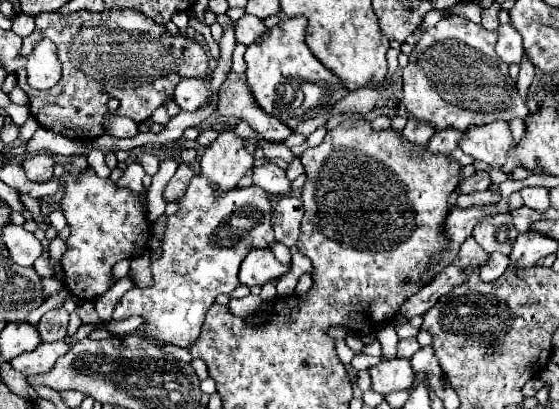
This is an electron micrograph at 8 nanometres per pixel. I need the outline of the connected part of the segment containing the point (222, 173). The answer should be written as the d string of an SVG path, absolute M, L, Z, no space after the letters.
M227 125L215 143L211 143L201 157L201 175L213 181L217 193L237 187L237 181L253 167L253 155L245 151L243 138L233 135L233 125Z

